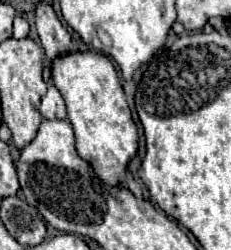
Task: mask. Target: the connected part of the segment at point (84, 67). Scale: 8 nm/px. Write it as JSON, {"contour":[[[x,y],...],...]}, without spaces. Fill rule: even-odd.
{"contour":[[[70,51],[58,55],[52,61],[52,83],[66,101],[78,155],[86,159],[108,185],[126,183],[126,165],[138,151],[138,129],[112,61],[100,51]]]}

